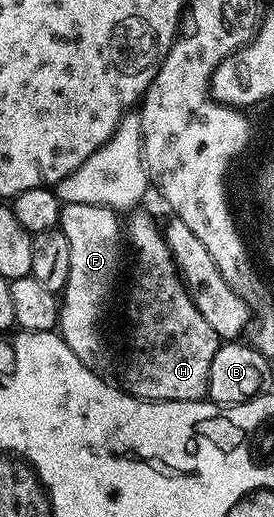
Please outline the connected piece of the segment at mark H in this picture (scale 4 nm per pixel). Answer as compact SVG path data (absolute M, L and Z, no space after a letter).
M136 209L127 216L126 219L126 243L132 246L132 251L136 254L136 268L132 271L132 292L128 295L128 319L132 322L132 332L128 335L128 352L124 355L124 383L123 390L130 395L137 395L139 399L153 399L154 401L198 401L204 399L208 393L208 382L210 381L210 361L214 361L214 353L221 345L221 338L210 329L206 317L198 311L192 300L192 294L188 292L188 284L184 282L181 271L176 267L176 262L172 256L172 250L168 248L167 241L164 240L164 232L161 224L156 224L156 219L152 215L147 215L144 209Z

